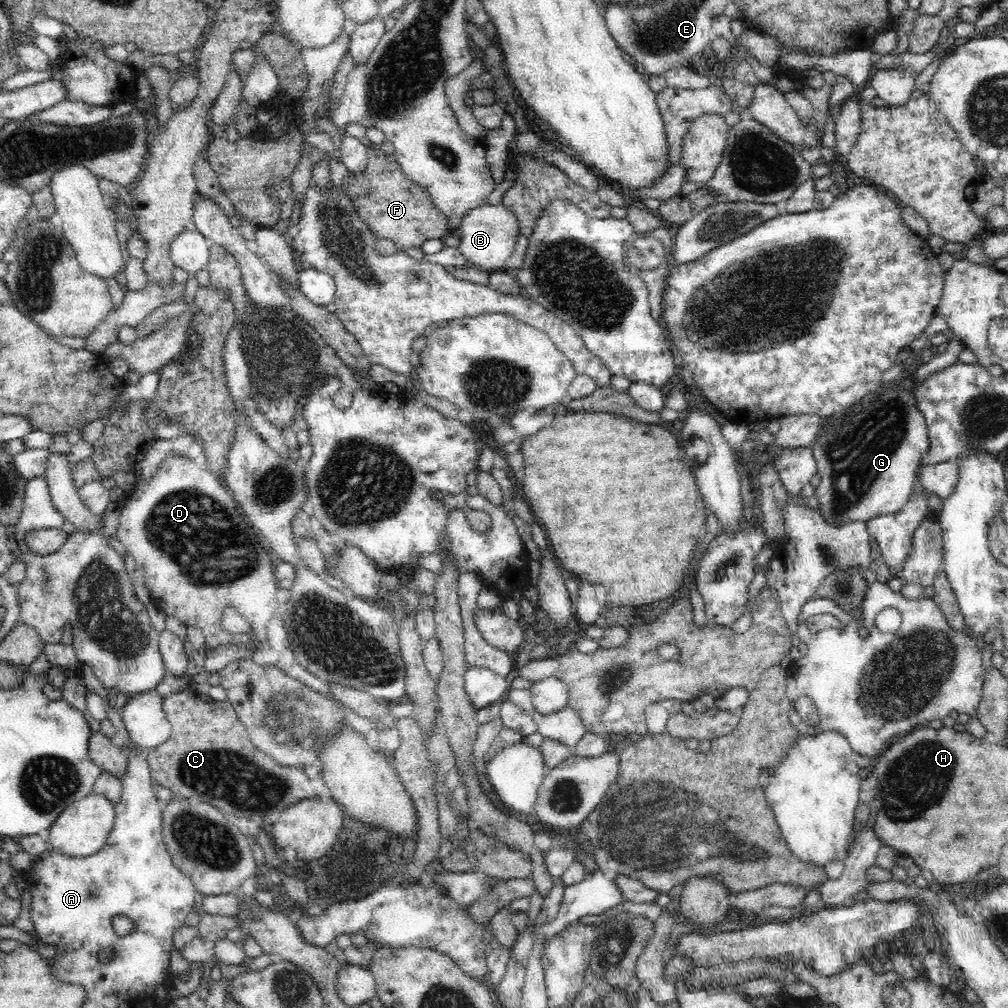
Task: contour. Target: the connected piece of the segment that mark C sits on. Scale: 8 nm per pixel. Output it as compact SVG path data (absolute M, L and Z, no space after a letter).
M188 689L172 693L163 698L162 703L172 721L171 733L168 740L146 751L153 784L166 786L175 796L211 804L232 820L245 817L258 823L264 823L264 818L270 812L282 812L287 806L300 800L318 797L310 779L301 768L280 765L266 752L256 748L248 738L248 729L238 719L229 700L218 702L211 696Z

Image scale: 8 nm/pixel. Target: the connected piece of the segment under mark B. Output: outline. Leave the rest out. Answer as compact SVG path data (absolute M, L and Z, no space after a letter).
M502 202L494 205L482 203L469 210L461 222L460 243L456 249L469 265L486 272L507 271L506 261L514 252L520 228L519 220Z

